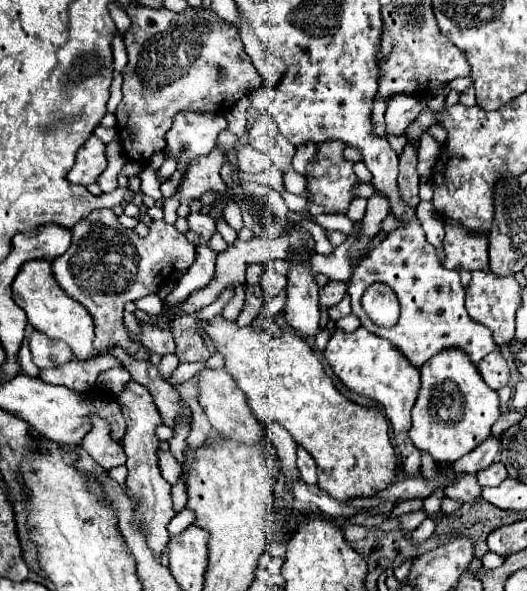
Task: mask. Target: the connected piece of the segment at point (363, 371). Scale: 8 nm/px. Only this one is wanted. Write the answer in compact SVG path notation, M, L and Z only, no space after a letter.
M358 327L352 333L346 333L342 329L334 331L324 351L324 357L328 359L332 371L342 379L342 383L348 389L358 391L374 399L378 405L382 405L388 421L392 423L394 439L402 453L404 471L410 477L416 475L420 471L420 451L412 445L408 431L410 431L410 411L414 407L420 389L420 369L416 369L410 361L406 361L406 355L400 349L396 349L390 341L376 337L364 327Z

